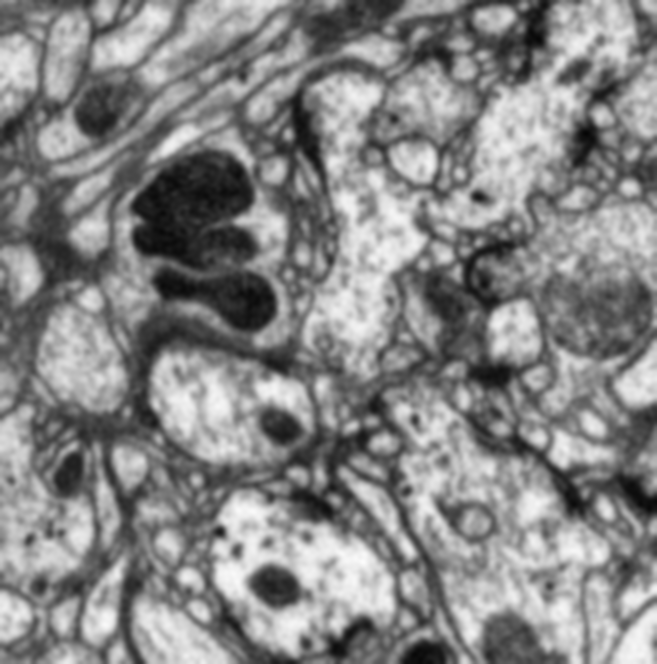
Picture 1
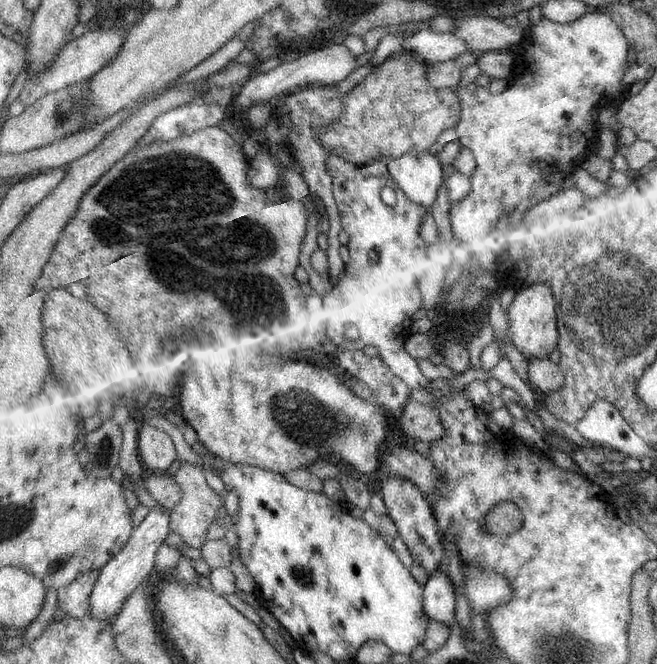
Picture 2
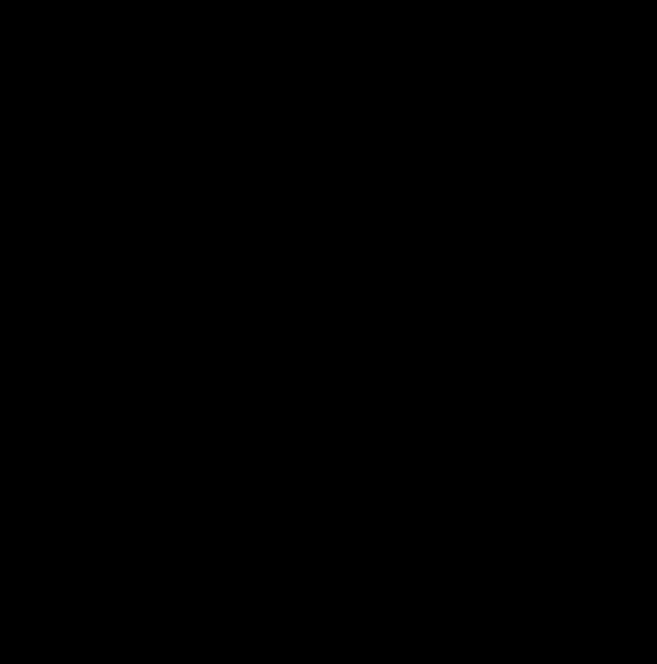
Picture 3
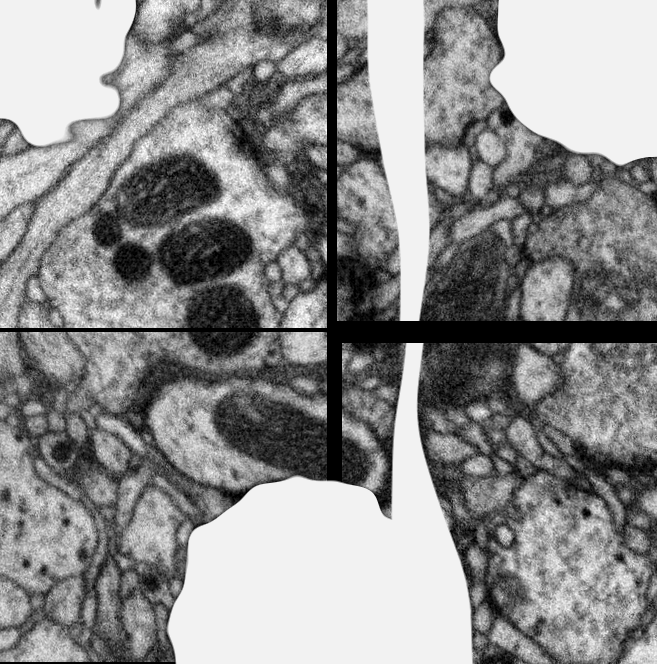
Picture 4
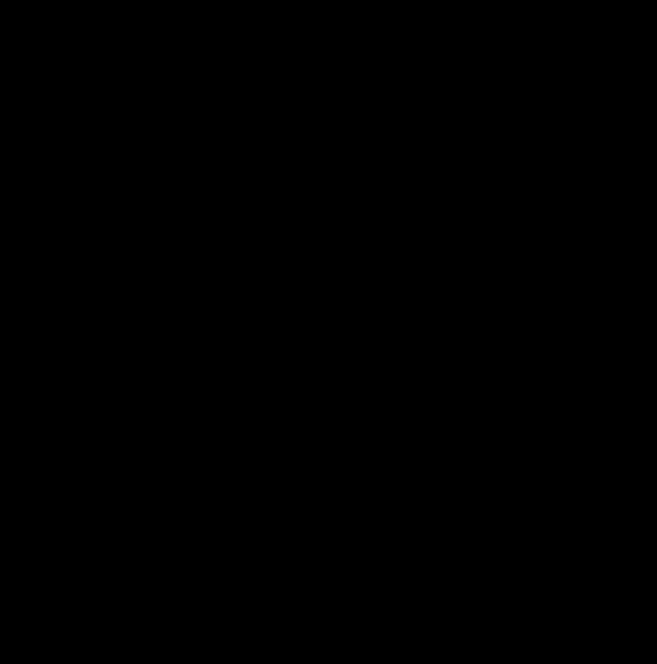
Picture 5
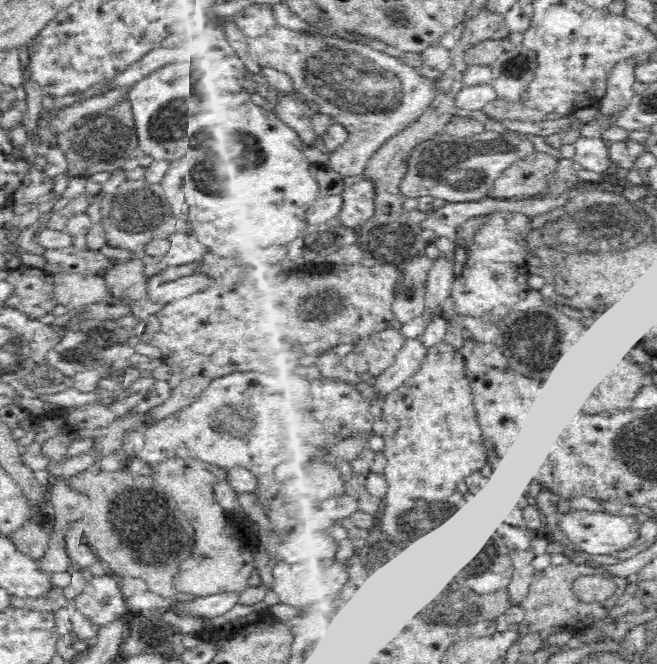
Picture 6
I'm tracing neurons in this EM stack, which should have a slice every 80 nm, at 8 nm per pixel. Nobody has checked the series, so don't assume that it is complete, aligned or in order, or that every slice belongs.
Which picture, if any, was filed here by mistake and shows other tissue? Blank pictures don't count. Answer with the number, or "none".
6

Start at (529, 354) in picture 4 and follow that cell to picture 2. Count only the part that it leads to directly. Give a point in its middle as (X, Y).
(546, 376)

